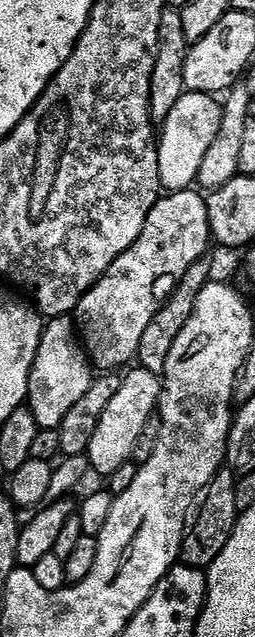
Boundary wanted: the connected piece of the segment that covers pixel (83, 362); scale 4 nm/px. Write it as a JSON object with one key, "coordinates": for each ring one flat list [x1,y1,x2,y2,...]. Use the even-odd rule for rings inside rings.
{"coordinates":[[70,315,56,316,46,321,43,337,29,374,26,403,40,429,55,430,59,423,73,410,78,400,89,394,93,379,93,365,79,339,75,321]]}

